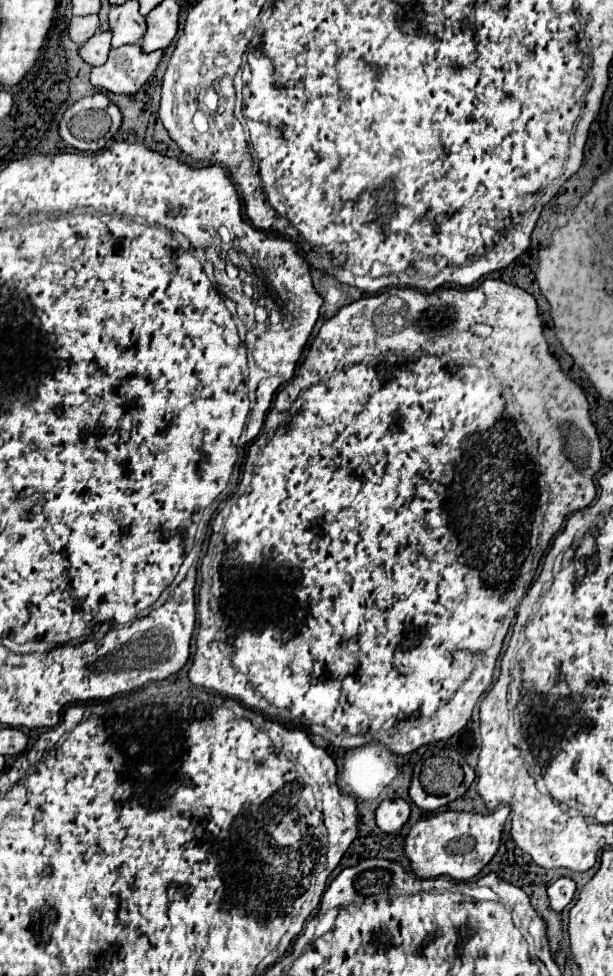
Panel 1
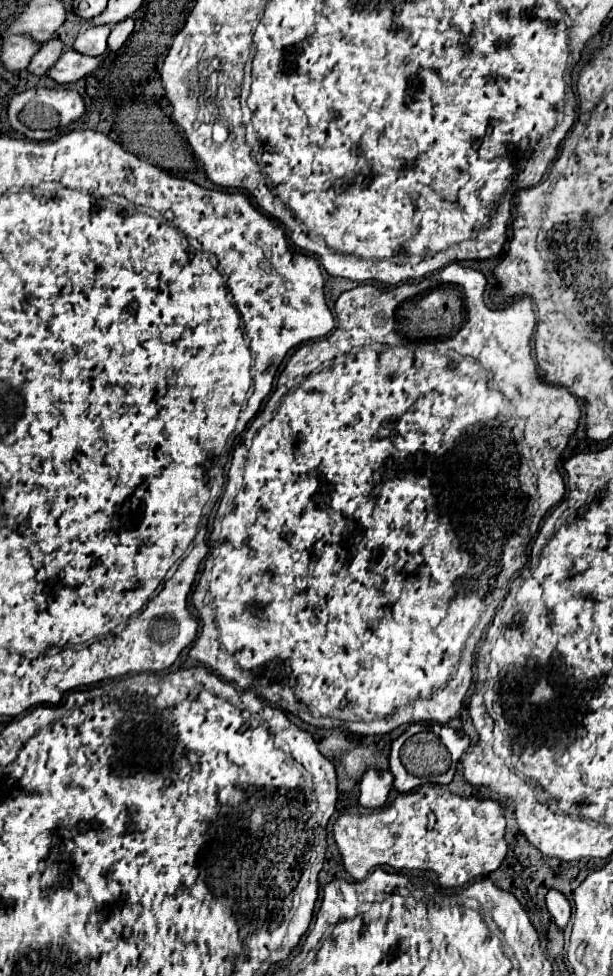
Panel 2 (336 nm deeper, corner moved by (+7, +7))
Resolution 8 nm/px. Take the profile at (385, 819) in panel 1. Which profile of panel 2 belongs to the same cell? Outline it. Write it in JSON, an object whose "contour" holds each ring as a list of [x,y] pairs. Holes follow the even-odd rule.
{"contour":[[[367,769],[367,775],[363,775],[361,781],[359,803],[367,809],[381,809],[387,803],[391,789],[393,789],[393,775],[389,771]]]}

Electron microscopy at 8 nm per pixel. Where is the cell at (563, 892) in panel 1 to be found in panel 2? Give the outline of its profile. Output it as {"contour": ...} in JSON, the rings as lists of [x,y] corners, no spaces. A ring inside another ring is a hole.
{"contour":[[[549,889],[549,893],[547,893],[547,909],[553,915],[555,923],[559,925],[559,929],[563,929],[567,925],[567,921],[569,921],[569,915],[571,915],[571,905],[569,905],[567,897],[557,889]]]}

